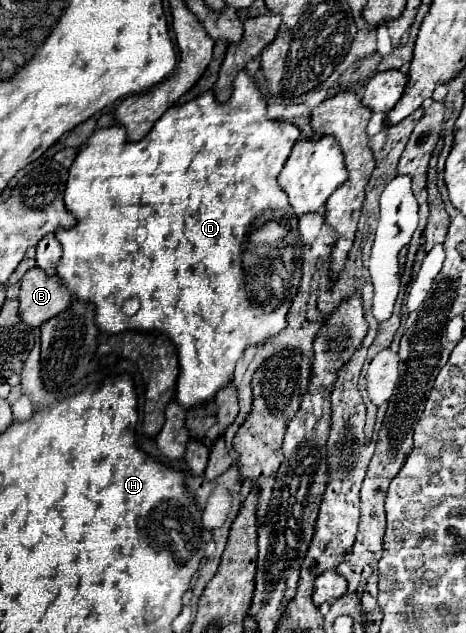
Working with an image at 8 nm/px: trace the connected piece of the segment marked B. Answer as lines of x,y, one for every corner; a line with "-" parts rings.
35,266
23,276
17,300
21,320
31,328
39,328
71,306
71,292
59,284
57,276
47,276

